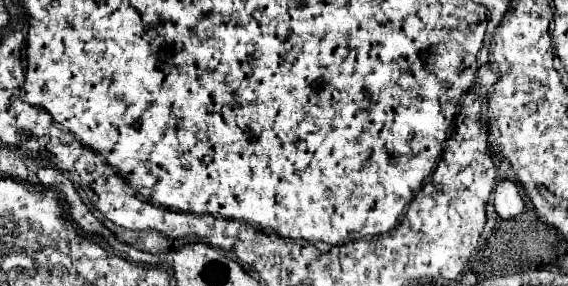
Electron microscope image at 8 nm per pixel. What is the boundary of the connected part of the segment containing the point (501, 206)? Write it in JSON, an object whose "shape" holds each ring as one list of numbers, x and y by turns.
{"shape":[[499,181,493,191,493,201,495,201,495,211,501,219,513,219,523,213,525,201,521,197,521,187,519,183,513,181]]}

